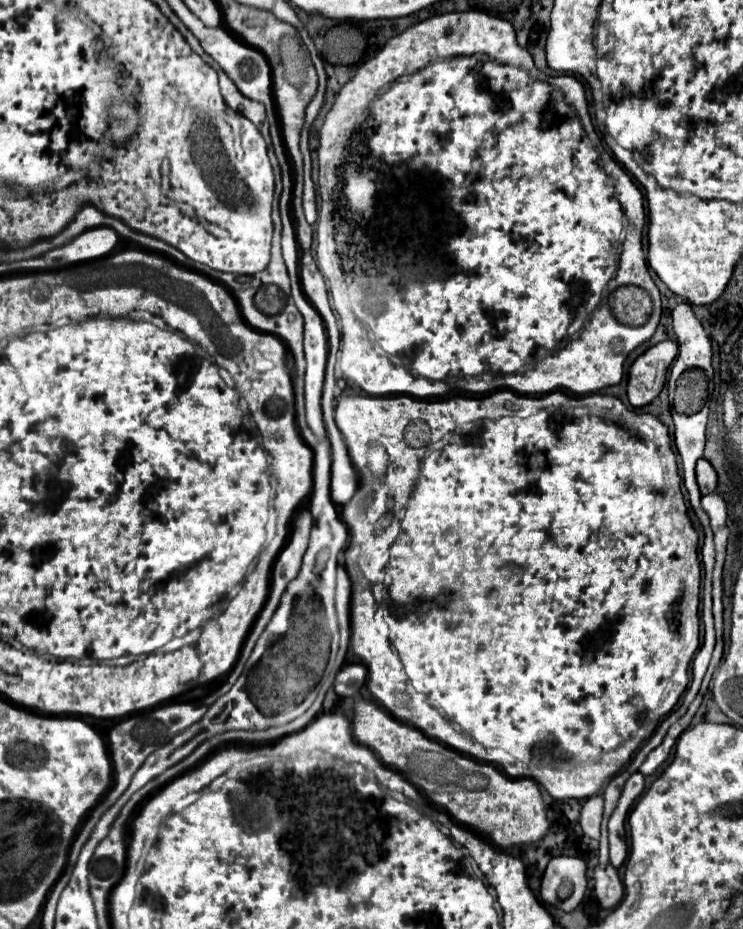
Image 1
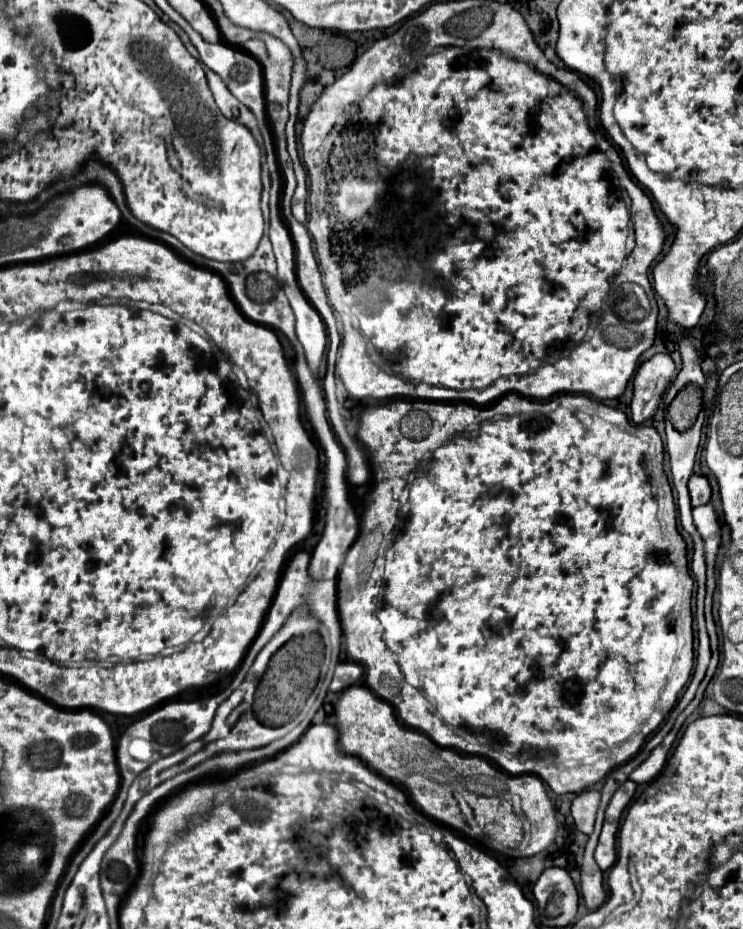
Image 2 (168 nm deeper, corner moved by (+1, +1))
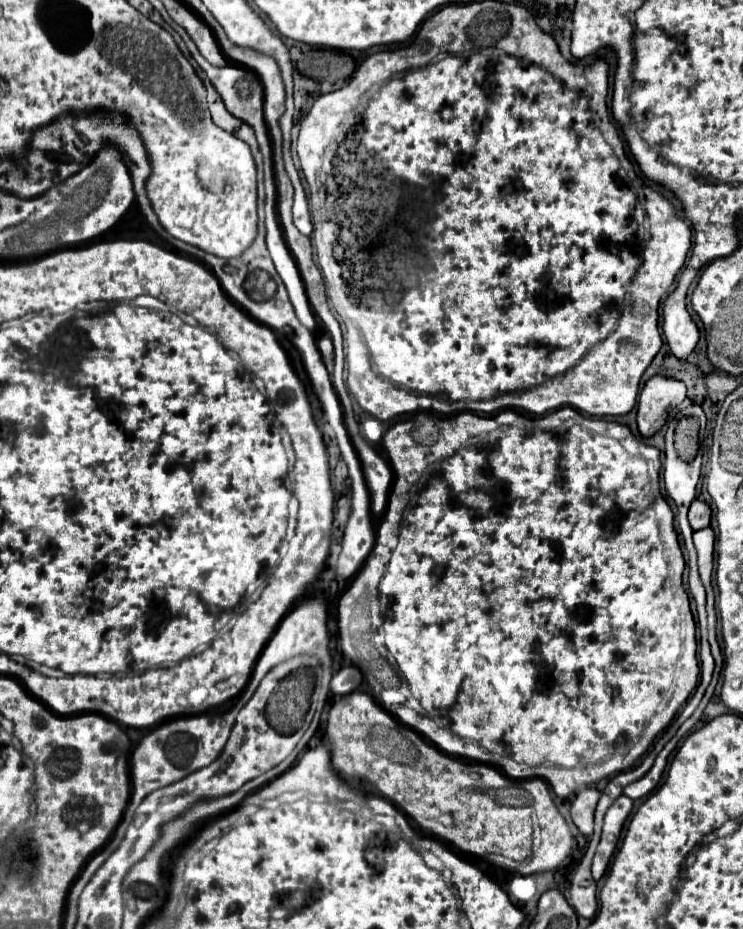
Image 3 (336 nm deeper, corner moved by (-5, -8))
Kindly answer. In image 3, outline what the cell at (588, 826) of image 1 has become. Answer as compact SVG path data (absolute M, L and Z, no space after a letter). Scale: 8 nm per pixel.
M583 789L575 795L571 803L571 819L579 827L581 833L591 835L593 833L593 813L599 801L599 791L597 789Z

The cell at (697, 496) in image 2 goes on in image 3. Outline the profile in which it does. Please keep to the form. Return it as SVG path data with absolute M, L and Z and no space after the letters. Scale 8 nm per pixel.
M695 499L689 507L689 525L693 527L693 531L709 527L709 517L711 517L709 505L701 499Z

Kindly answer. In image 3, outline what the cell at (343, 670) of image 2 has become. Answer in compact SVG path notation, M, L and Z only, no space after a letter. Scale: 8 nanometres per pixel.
M341 667L333 673L331 679L331 693L333 695L347 695L353 693L363 681L363 675L357 667Z

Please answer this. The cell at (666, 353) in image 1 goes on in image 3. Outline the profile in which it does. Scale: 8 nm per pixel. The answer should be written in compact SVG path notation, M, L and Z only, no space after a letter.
M661 375L651 377L639 393L637 405L637 425L643 437L655 435L663 421L667 419L669 411L681 405L685 399L685 385L675 379L667 379Z

